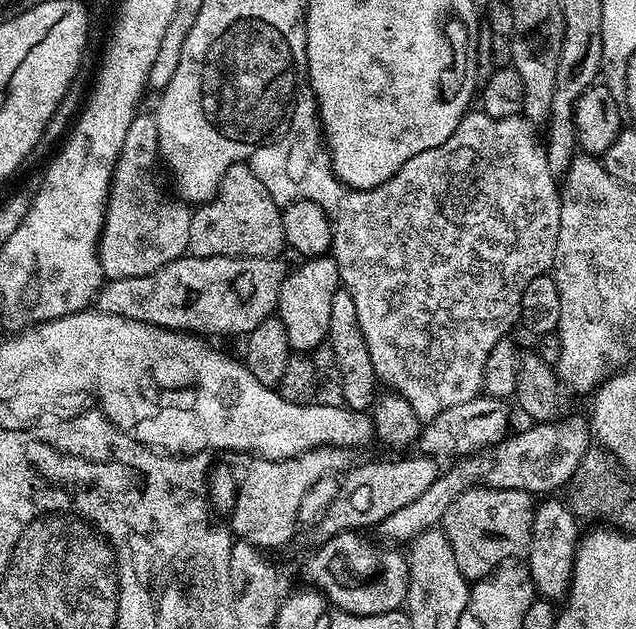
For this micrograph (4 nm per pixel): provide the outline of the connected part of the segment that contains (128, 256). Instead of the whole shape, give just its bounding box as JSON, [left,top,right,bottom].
[99,113,190,280]

